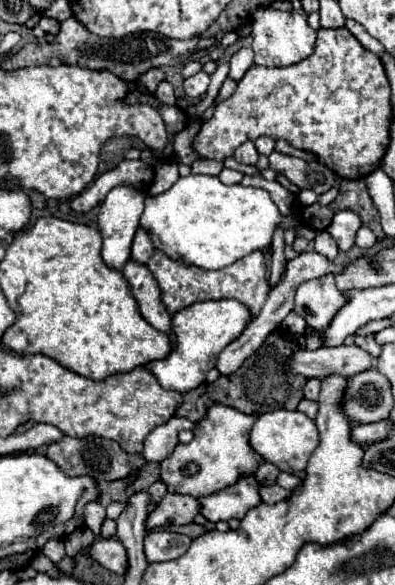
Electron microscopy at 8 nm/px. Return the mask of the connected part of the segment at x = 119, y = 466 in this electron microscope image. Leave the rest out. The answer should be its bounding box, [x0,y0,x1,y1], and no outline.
[47,437,145,481]

